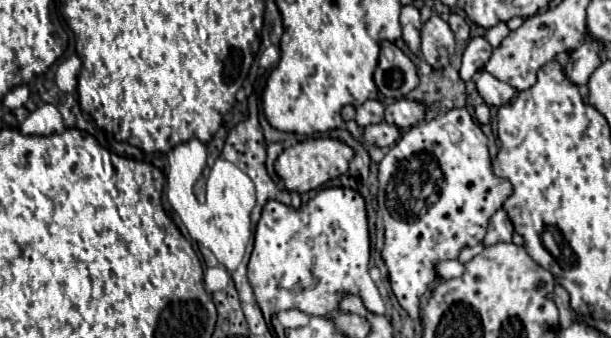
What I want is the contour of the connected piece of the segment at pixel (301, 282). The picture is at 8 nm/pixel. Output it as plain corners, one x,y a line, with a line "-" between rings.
325,187
317,191
317,195
311,197
299,209
287,207
273,199
265,203
265,207
261,209
261,219
255,227
255,247
247,265
247,277
253,287
257,305
267,321
271,319
273,313
295,309
289,307
287,297
345,297
349,293
359,295
371,313
383,315
385,303
377,291
377,285
369,277
369,253
371,245
369,245
365,199
361,197
359,191
349,187

